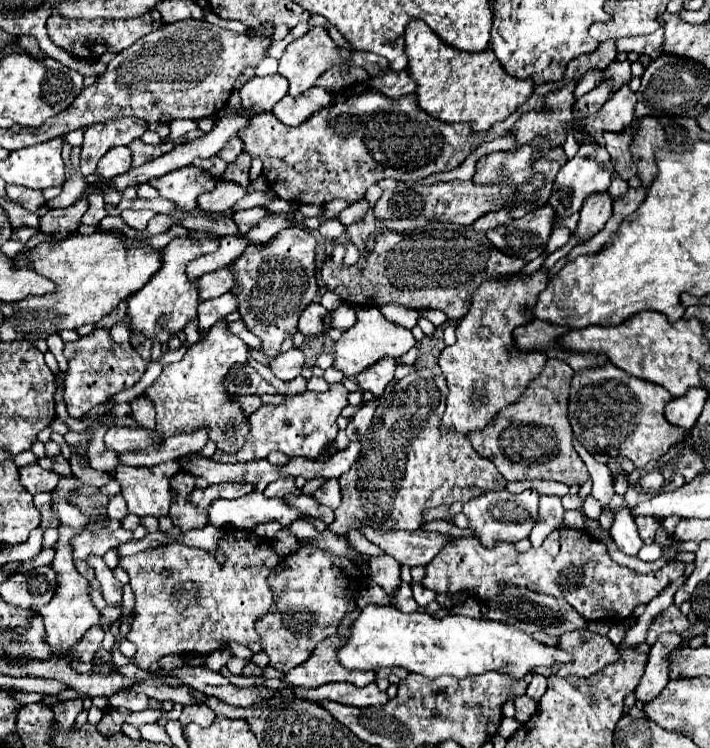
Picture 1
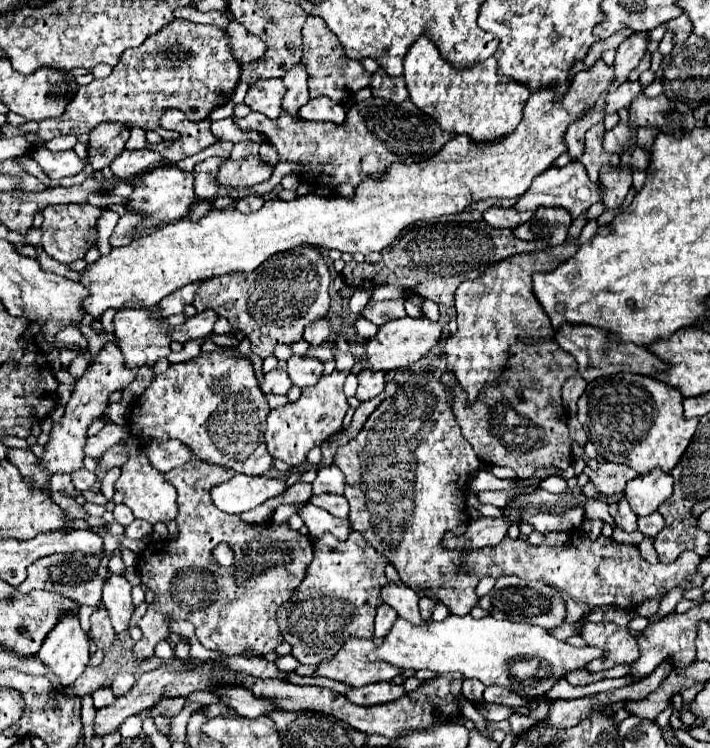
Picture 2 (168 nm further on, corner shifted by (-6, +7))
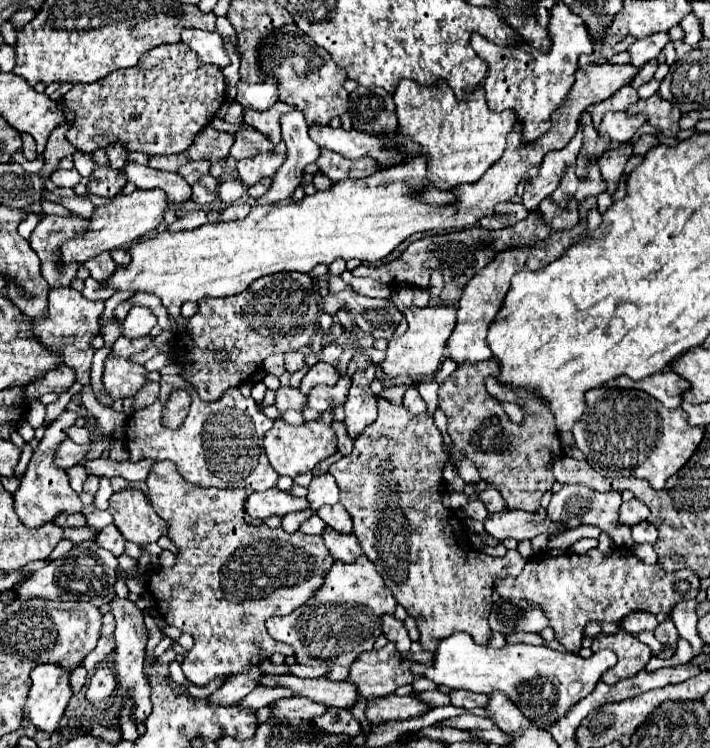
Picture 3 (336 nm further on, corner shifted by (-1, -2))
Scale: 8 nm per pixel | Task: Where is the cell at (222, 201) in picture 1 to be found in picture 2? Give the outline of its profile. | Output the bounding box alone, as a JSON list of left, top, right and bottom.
[219,155,271,189]

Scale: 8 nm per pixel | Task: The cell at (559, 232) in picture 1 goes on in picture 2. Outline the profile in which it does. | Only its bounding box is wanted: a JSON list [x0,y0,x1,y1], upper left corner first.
[515,161,603,219]

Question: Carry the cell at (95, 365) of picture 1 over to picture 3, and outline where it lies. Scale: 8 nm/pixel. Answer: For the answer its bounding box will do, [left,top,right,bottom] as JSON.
[14,410,82,528]

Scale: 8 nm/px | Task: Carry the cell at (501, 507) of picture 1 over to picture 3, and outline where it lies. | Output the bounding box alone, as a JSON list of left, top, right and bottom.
[546,484,634,548]

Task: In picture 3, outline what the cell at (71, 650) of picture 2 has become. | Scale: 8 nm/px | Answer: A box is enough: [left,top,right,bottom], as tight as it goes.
[24,664,72,732]

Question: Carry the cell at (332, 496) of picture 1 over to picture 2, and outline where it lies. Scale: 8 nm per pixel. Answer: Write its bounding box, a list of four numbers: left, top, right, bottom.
[313,465,345,495]

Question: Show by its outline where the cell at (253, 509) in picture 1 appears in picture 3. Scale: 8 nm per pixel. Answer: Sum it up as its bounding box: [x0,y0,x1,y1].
[322,528,362,564]

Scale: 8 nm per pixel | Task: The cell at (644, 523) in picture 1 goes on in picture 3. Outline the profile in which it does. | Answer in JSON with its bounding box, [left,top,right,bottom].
[632,522,658,544]

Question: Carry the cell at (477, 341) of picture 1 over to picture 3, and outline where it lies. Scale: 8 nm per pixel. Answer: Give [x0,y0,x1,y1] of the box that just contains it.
[446,224,586,364]

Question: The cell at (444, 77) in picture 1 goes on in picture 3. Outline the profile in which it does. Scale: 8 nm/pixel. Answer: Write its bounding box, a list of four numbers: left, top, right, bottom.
[394,80,516,190]

